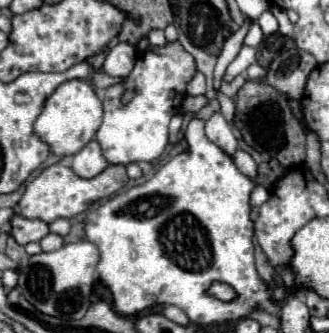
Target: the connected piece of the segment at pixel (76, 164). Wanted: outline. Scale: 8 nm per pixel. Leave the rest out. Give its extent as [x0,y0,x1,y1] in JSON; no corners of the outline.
[72,141,108,179]

